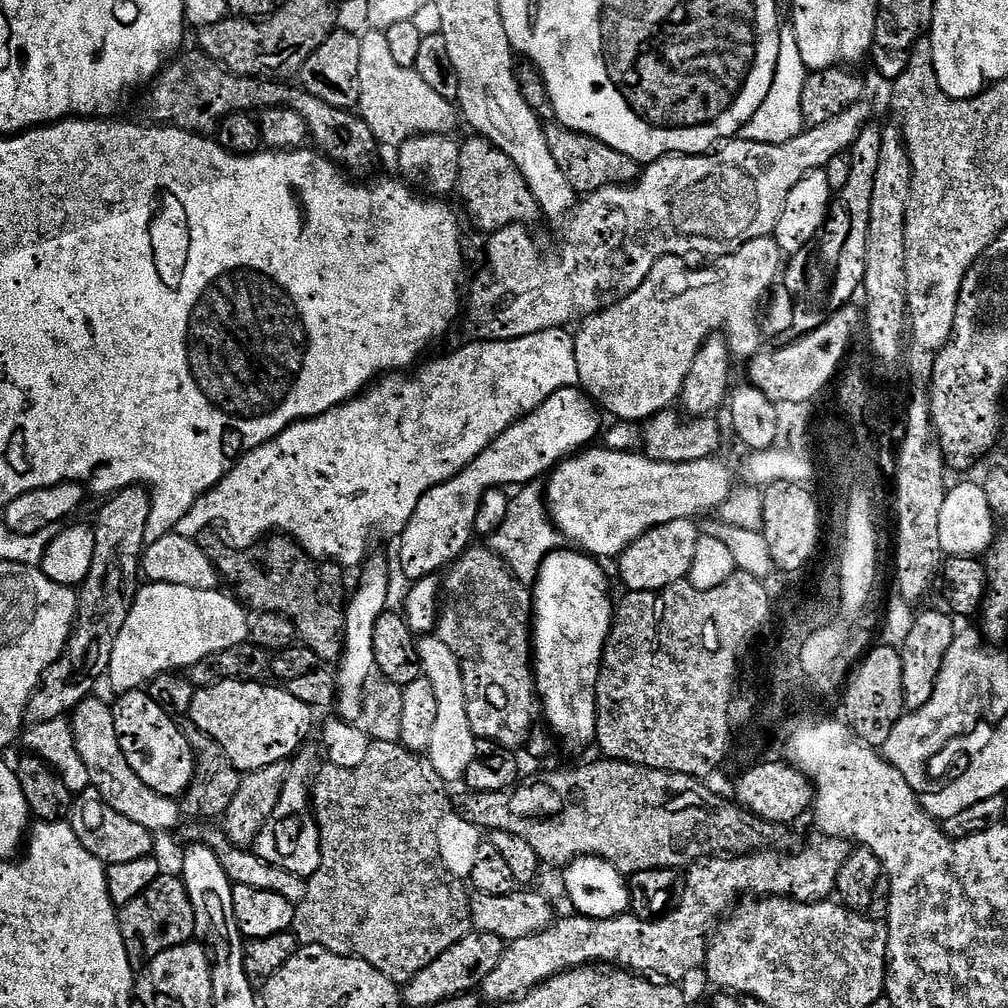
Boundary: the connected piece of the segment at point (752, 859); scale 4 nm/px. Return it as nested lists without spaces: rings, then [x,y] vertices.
[[[834,836],[819,839],[793,856],[780,852],[784,850],[761,850],[743,856],[703,856],[683,873],[680,905],[659,918],[625,914],[599,920],[570,914],[565,920],[557,919],[550,927],[533,936],[511,941],[505,947],[502,962],[498,962],[496,969],[484,979],[483,999],[514,1000],[551,976],[585,966],[615,966],[633,974],[680,982],[687,972],[703,965],[712,919],[719,912],[727,913],[737,903],[736,896],[778,896],[803,904],[818,904],[836,892],[838,874],[854,848],[849,841]]]

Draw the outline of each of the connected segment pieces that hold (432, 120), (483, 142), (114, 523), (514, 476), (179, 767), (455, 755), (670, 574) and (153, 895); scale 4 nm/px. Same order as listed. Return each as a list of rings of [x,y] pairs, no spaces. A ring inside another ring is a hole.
[[[365,31],[360,36],[358,58],[358,82],[360,103],[358,115],[370,126],[381,145],[399,146],[410,136],[420,133],[455,133],[458,108],[453,101],[444,100],[442,94],[430,90],[415,68],[403,68],[390,58],[390,46],[386,46],[383,31]]]
[[[477,134],[470,136],[468,141],[459,145],[458,178],[454,192],[456,196],[460,195],[473,226],[481,228],[484,234],[491,234],[509,224],[532,226],[541,211],[518,166],[486,137]]]
[[[132,485],[122,489],[118,493],[113,493],[104,503],[106,503],[98,512],[96,522],[92,524],[92,529],[94,532],[94,558],[90,562],[90,574],[86,574],[84,583],[79,585],[78,588],[78,603],[76,606],[76,623],[72,626],[72,633],[68,638],[68,644],[64,647],[64,653],[62,653],[55,662],[48,667],[46,671],[42,674],[40,679],[40,685],[32,691],[32,697],[28,703],[28,710],[26,713],[26,720],[28,724],[37,724],[38,722],[56,722],[61,718],[67,717],[71,713],[73,708],[76,708],[81,701],[89,699],[93,695],[92,692],[92,679],[96,675],[101,675],[102,669],[107,665],[108,659],[111,658],[111,650],[114,648],[115,639],[118,638],[119,631],[122,630],[123,623],[126,622],[127,614],[131,609],[133,596],[136,595],[137,585],[135,582],[136,576],[138,580],[138,573],[140,572],[140,557],[146,547],[146,541],[144,539],[145,534],[145,524],[147,524],[149,514],[149,506],[152,503],[151,495],[149,491],[143,485]]]
[[[580,387],[563,388],[555,391],[535,411],[528,413],[488,444],[482,454],[478,455],[448,481],[432,487],[419,499],[414,508],[410,522],[399,533],[400,540],[400,572],[408,582],[421,580],[422,577],[435,573],[435,568],[447,569],[473,543],[474,524],[482,496],[490,488],[510,488],[510,485],[525,486],[537,481],[542,474],[547,475],[557,464],[571,455],[575,455],[588,445],[591,445],[602,429],[601,411],[596,402]]]
[[[147,691],[125,692],[116,701],[118,701],[117,704],[114,704],[112,708],[114,726],[120,739],[124,760],[130,762],[130,770],[134,770],[136,780],[146,782],[146,786],[150,786],[150,790],[163,796],[181,797],[188,788],[188,783],[192,781],[192,774],[196,769],[196,755],[186,742],[184,728],[176,725],[179,723],[173,717],[168,716],[166,710],[162,710],[162,706],[158,706],[158,702],[154,702],[154,698],[148,696]]]
[[[424,634],[415,641],[417,658],[423,679],[430,682],[436,699],[436,717],[430,734],[426,759],[438,770],[438,774],[446,782],[463,781],[466,770],[470,766],[470,758],[474,758],[477,737],[471,732],[467,712],[464,709],[462,670],[458,666],[458,658],[435,634]]]
[[[688,518],[674,520],[643,533],[618,558],[625,589],[631,592],[663,591],[683,581],[691,570],[699,537],[699,525]]]
[[[161,874],[138,898],[119,909],[120,933],[126,954],[133,965],[143,966],[158,954],[179,944],[189,943],[196,932],[196,909],[188,888],[179,875]]]

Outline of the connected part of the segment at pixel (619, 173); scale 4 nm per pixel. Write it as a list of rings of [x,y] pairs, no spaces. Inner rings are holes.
[[[555,122],[549,123],[545,127],[544,134],[552,158],[556,161],[568,184],[579,195],[589,195],[604,187],[628,185],[637,180],[641,174],[641,165],[635,157],[622,154],[621,151],[606,146],[600,139],[570,131]]]

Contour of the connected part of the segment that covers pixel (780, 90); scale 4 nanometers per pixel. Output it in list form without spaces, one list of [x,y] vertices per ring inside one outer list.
[[[783,23],[780,27],[780,46],[778,66],[771,82],[770,92],[766,101],[755,112],[750,122],[740,129],[739,139],[744,141],[762,142],[766,145],[781,145],[797,136],[804,129],[801,118],[801,96],[805,85],[808,69],[798,54],[797,35],[794,34],[791,23]]]

